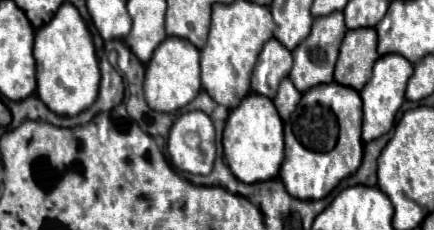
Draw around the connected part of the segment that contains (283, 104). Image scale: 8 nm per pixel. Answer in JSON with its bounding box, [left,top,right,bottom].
[274,78,300,120]

